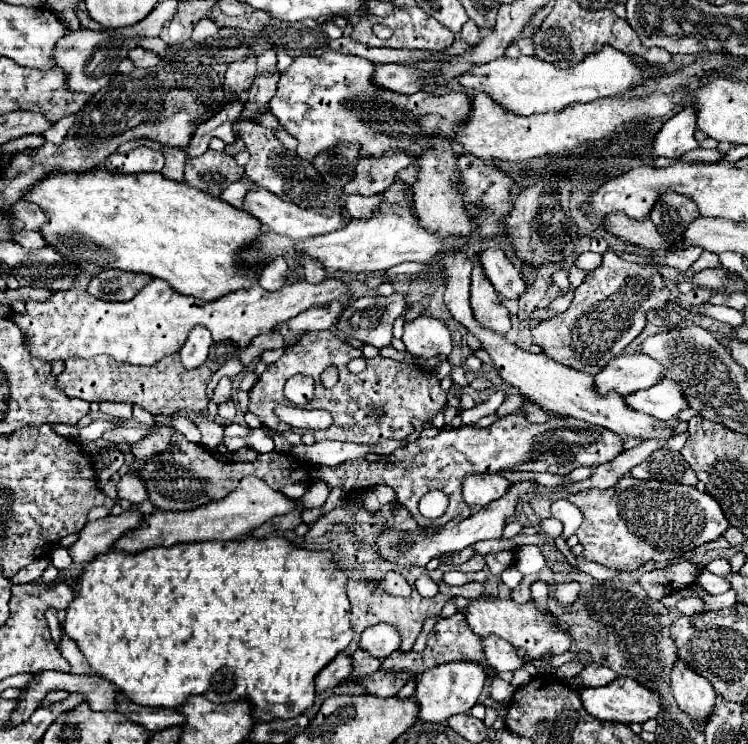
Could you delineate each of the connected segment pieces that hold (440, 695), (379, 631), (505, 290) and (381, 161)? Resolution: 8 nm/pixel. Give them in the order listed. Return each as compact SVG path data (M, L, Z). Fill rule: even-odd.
M450 662L430 668L416 682L414 700L420 706L418 722L446 722L448 716L468 712L478 702L484 682L486 682L486 674L474 662Z
M376 624L362 632L360 648L370 652L374 658L388 658L392 652L400 650L400 634L390 624Z
M486 248L484 252L480 252L478 256L488 280L494 284L496 292L506 298L520 298L526 292L526 284L520 278L518 270L512 266L512 262L508 260L506 252L502 248Z
M384 152L384 156L370 158L362 156L356 166L354 178L344 186L344 194L362 194L374 196L384 192L388 186L394 184L396 172L410 164L410 156L404 152Z

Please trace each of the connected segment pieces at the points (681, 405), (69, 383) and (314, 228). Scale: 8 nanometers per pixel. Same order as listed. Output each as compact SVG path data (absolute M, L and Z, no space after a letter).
M662 380L652 388L634 392L632 396L626 396L626 404L628 408L650 414L658 420L672 420L680 410L688 408L680 382L674 380Z
M174 354L174 358L164 358L152 366L120 364L108 356L94 356L88 360L72 358L66 360L66 370L58 376L58 388L62 388L70 398L80 398L86 402L112 400L138 404L154 416L174 416L182 408L188 412L206 412L206 386L210 382L210 376L220 368L220 364L222 362L208 358L200 368L186 370L182 368L178 354Z
M256 188L256 190L248 190L246 200L244 200L244 210L250 212L252 216L256 216L260 222L264 222L266 228L270 228L272 232L290 236L290 238L312 238L312 236L320 236L320 234L328 234L334 230L344 228L344 224L348 224L348 220L332 208L300 208L292 202L284 202L282 198L270 194L264 188Z

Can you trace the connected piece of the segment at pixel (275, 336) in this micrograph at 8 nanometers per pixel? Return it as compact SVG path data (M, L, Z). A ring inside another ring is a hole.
M272 330L272 332L268 332L268 334L256 336L256 340L252 340L252 344L250 344L248 348L244 348L244 352L234 346L234 356L232 356L232 358L240 358L242 364L248 366L248 364L250 364L252 360L256 360L264 350L274 350L274 348L284 348L284 340L282 340L282 336L280 336L276 330Z

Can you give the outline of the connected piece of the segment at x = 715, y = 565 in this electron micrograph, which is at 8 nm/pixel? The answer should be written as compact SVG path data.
M723 558L711 561L705 568L720 577L723 577L731 572L730 562Z

